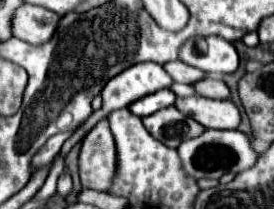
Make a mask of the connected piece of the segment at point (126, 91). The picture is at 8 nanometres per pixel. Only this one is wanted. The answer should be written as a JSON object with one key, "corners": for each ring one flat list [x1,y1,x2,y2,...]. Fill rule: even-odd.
{"corners":[[137,63,133,67,129,67,127,71,119,73,115,79,111,79,103,91,101,91,101,97,103,97,103,107,99,111,95,111,85,123,87,127,83,127,83,131,75,131,75,135,71,139,67,139,61,147,61,157,65,159,65,155,73,149,73,145,77,141,81,141,91,129,93,125,107,117,111,111,115,109,123,109,123,107,129,107,133,101,145,97,145,95,151,95,155,91,161,91,161,89,167,89,173,85,173,79,171,75,159,65,159,63]]}

